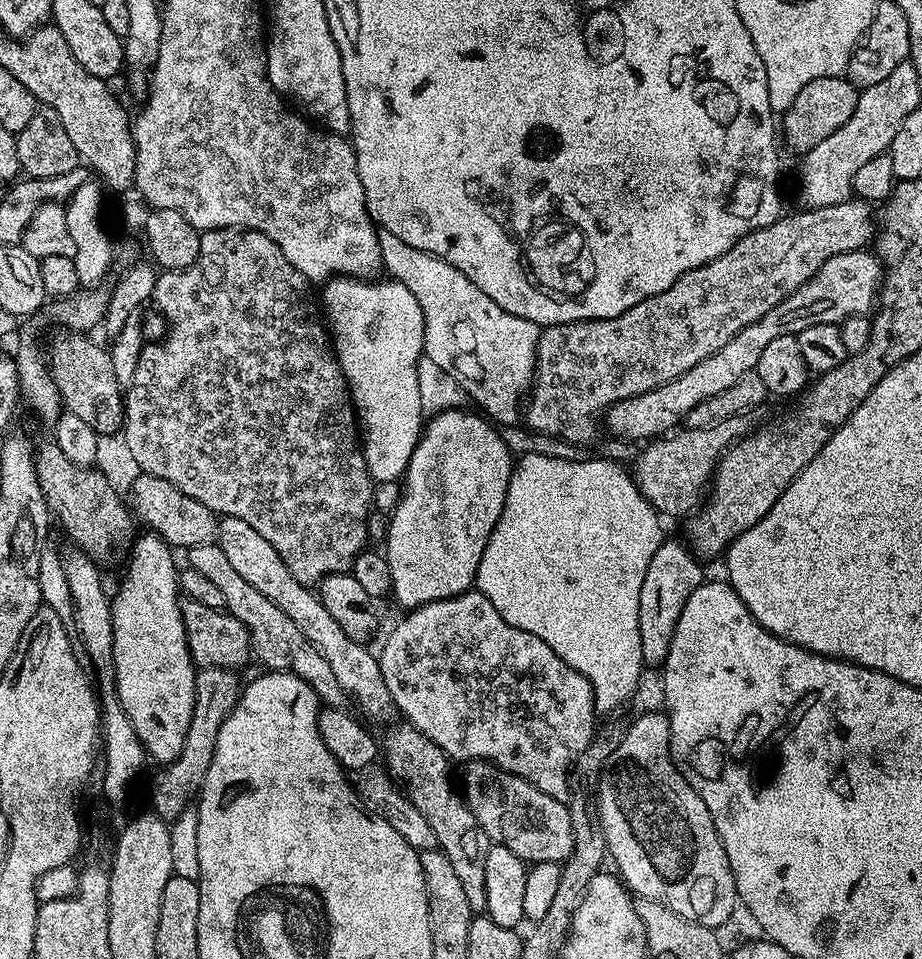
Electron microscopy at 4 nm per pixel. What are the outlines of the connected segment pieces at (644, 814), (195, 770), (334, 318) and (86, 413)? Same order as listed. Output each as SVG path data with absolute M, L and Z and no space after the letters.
M663 711L648 712L645 716L638 717L633 724L629 723L625 727L622 742L618 742L618 750L614 750L614 754L610 754L606 766L600 772L598 787L596 789L596 803L600 810L600 821L606 834L608 856L610 857L611 863L612 860L616 863L614 865L615 871L618 873L620 879L624 881L629 892L635 894L637 897L645 896L654 902L662 902L662 906L674 910L674 914L682 914L682 918L690 918L694 922L698 922L702 926L713 930L719 929L719 924L724 924L731 918L732 907L737 907L738 897L736 894L734 874L730 870L728 855L722 846L718 830L714 826L714 818L710 818L710 810L706 810L706 802L702 802L702 798L688 784L684 773L678 771L675 762L672 761L670 722Z
M202 668L196 674L194 690L194 714L190 718L190 730L186 730L186 742L182 754L159 769L160 773L152 780L151 811L165 822L171 822L182 814L197 799L200 787L204 784L206 770L210 770L214 758L214 746L218 742L218 730L222 722L234 710L240 700L242 680L231 668Z
M350 276L327 281L323 285L322 312L352 394L368 475L379 485L403 477L426 423L418 390L418 364L424 355L424 315L418 298L402 282L384 278L381 284L372 283L376 282Z
M56 330L52 345L46 348L46 363L60 391L63 407L78 415L99 434L119 433L124 426L125 393L114 374L111 351L95 344L85 333Z

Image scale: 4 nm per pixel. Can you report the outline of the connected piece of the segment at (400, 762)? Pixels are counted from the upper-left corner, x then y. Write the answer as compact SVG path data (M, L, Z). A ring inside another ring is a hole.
M400 722L400 725L382 740L382 752L383 755L384 752L388 755L387 771L402 785L404 795L422 814L422 818L430 822L430 830L434 830L436 843L454 865L473 913L483 913L486 909L486 854L490 841L482 826L478 826L478 818L474 818L457 785L455 788L448 777L450 757L437 744L430 742L426 734L422 734L407 722Z

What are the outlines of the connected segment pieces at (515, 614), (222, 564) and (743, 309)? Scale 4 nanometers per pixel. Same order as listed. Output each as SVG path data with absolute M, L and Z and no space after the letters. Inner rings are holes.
M529 452L528 455L521 455L515 461L510 486L506 490L504 509L489 536L489 541L486 542L485 553L482 554L481 561L478 563L474 584L482 595L490 598L490 602L494 602L498 614L502 614L502 618L506 618L510 626L518 626L518 630L526 630L542 638L542 642L546 642L546 646L550 646L550 650L554 650L558 658L565 660L571 668L578 670L578 674L587 678L594 690L597 713L616 714L619 713L616 711L635 694L636 687L640 684L640 671L645 671L646 668L642 658L642 638L638 638L638 594L642 590L642 581L646 578L646 566L650 566L650 558L654 558L666 533L660 529L660 523L662 523L660 513L646 502L635 479L623 463L603 458L578 459L543 456L536 452Z
M219 543L199 544L187 549L186 556L188 556L187 567L201 571L202 574L206 574L206 578L210 578L210 582L215 582L222 593L224 608L248 627L251 651L255 659L257 656L265 664L263 666L265 669L289 672L302 678L314 689L321 705L338 708L345 703L343 700L346 700L346 693L338 684L338 678L334 678L330 662L322 658L322 654L308 641L306 634L302 634L302 630L298 630L298 626L294 626L294 622L290 622L290 618L286 618L282 610L278 610L278 606L274 606L270 598L266 598L266 594L254 590L254 586L250 586L246 578L242 578L234 571L234 565L226 559L226 554L222 554Z
M853 198L834 206L799 211L789 216L788 213L781 215L770 226L754 229L734 242L726 254L682 274L670 290L662 290L662 294L654 294L614 318L547 325L541 331L536 347L536 374L527 397L527 427L533 433L555 436L573 446L588 444L592 439L595 441L596 427L602 424L601 414L607 413L619 400L646 394L686 374L686 370L722 350L722 346L726 346L734 334L746 330L750 322L758 322L758 318L770 314L774 306L814 278L814 274L818 274L820 267L834 258L834 254L858 252L873 243L874 208L867 200Z

